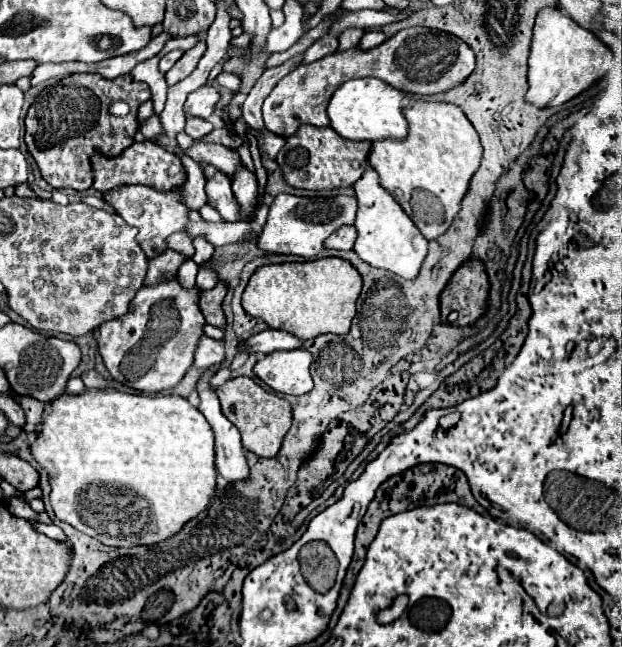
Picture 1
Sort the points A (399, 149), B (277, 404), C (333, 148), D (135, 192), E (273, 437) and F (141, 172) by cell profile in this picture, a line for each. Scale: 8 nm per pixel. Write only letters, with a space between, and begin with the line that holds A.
A
B E
C
D
F

